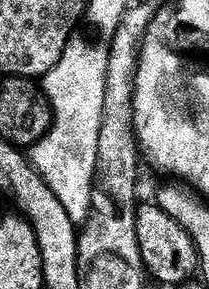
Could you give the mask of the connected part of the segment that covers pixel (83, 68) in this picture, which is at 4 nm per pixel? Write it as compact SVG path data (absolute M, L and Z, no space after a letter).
M72 38L56 66L41 77L42 90L50 103L54 120L41 142L29 149L28 159L44 182L60 198L75 222L87 219L92 208L91 193L96 184L97 143L100 142L101 116L104 114L105 80L109 66L107 45L89 44Z

